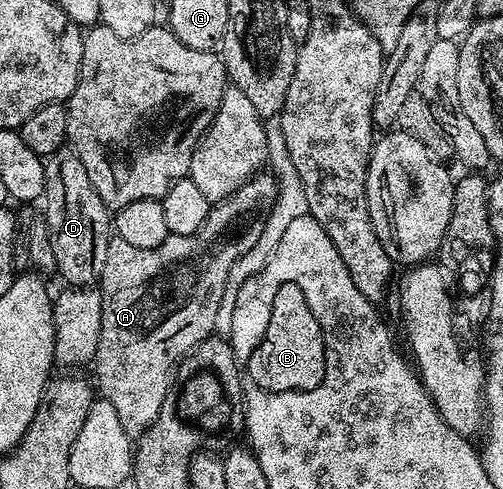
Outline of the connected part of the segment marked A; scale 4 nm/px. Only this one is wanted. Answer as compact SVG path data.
M271 171L257 172L234 194L209 207L206 222L197 232L189 236L169 234L157 248L138 250L138 246L130 246L130 242L109 239L106 262L98 281L102 298L102 334L98 334L94 384L99 395L118 410L118 418L122 418L122 426L130 438L139 438L156 421L162 406L168 403L174 388L172 367L176 363L177 367L216 332L218 306L222 306L230 270L234 262L238 262L238 258L242 258L242 254L246 254L246 250L250 250L250 246L258 240L258 234L262 232L276 201L277 187L277 177Z

